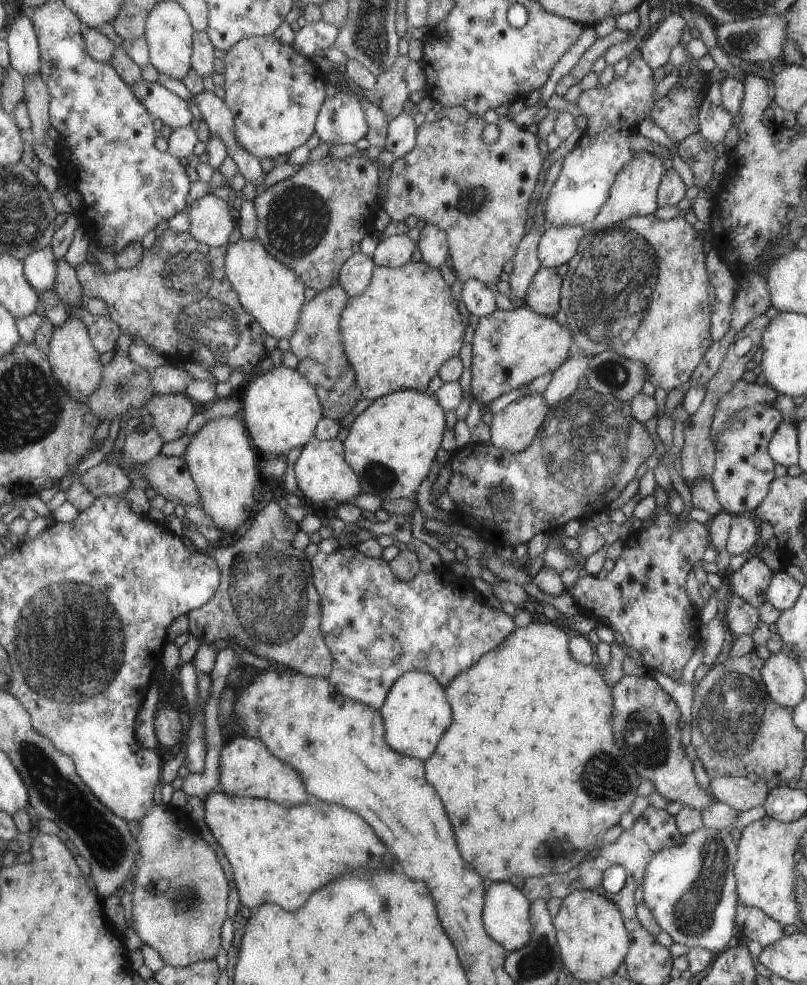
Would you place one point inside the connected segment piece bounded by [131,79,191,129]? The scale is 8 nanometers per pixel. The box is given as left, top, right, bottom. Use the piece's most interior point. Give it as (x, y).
(160, 102)

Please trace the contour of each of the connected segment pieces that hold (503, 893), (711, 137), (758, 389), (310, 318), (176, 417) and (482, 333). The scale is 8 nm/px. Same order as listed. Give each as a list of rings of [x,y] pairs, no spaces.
[[[507,881],[489,883],[486,904],[482,908],[482,921],[485,931],[507,952],[518,951],[530,940],[532,924],[529,919],[530,900]]]
[[[711,79],[709,90],[707,90],[705,98],[703,98],[701,106],[698,108],[697,132],[712,145],[716,145],[723,140],[725,132],[734,120],[733,115],[722,107],[721,102],[719,82],[717,82],[717,79]]]
[[[739,379],[714,406],[715,410],[710,424],[712,443],[714,444],[716,436],[723,430],[734,412],[757,403],[773,404],[777,395],[778,393],[769,388],[767,384],[757,385],[755,382],[746,383]]]
[[[335,282],[333,287],[315,294],[300,308],[298,328],[288,340],[291,352],[298,359],[296,371],[315,388],[324,408],[324,416],[337,423],[351,412],[355,402],[361,398],[340,335],[339,321],[347,299],[348,296],[338,282]]]
[[[183,393],[154,394],[141,410],[151,416],[151,426],[167,442],[183,436],[186,433],[187,423],[195,414],[191,400]]]
[[[521,305],[510,311],[497,307],[491,314],[481,317],[473,331],[470,342],[472,344],[470,397],[488,405],[501,394],[524,386],[545,372],[551,373],[551,370],[557,370],[566,362],[565,358],[569,352],[569,338],[571,337],[570,330],[559,325],[554,317],[541,316],[527,305]]]

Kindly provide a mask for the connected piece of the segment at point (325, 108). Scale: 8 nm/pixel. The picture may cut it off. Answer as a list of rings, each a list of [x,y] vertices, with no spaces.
[[[341,89],[322,102],[315,134],[331,145],[354,144],[368,131],[361,99]]]

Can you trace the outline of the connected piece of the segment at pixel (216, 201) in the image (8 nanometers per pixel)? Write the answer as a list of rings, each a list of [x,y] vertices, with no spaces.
[[[207,193],[186,208],[190,220],[188,232],[195,241],[210,247],[224,247],[229,242],[235,222],[222,199]]]

